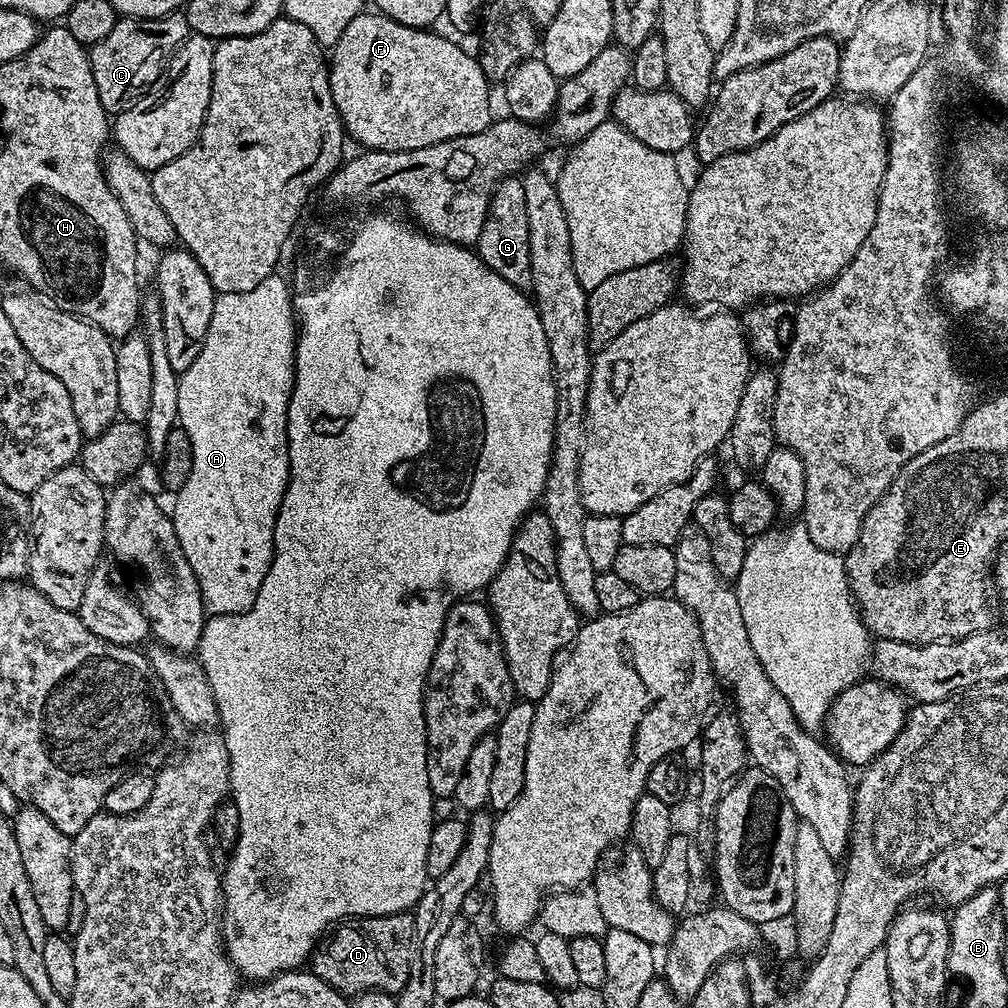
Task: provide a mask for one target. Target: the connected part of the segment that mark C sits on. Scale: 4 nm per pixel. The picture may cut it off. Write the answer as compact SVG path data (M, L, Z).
M179 11L161 16L158 20L117 19L114 30L90 48L94 86L105 111L108 114L125 112L145 95L163 77L169 60L189 35L187 15Z

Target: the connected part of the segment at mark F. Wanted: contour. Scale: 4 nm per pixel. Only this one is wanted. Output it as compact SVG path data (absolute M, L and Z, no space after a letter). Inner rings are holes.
M361 14L354 17L346 26L346 30L340 35L334 47L330 52L330 67L328 69L328 85L332 91L332 97L336 103L336 110L340 113L342 123L356 140L364 143L363 147L368 150L379 150L381 152L409 152L410 150L418 150L422 146L434 146L438 142L446 142L454 138L462 138L463 136L479 136L489 131L488 124L493 123L490 114L490 98L488 90L490 81L484 75L480 68L479 59L475 55L471 56L468 52L463 52L458 45L450 40L443 40L440 36L431 36L431 31L415 30L405 28L403 24L395 22L384 14L375 14L376 16L367 16Z

